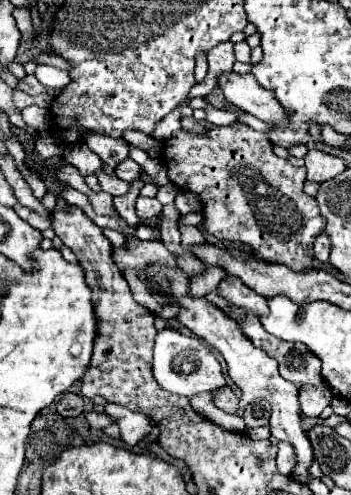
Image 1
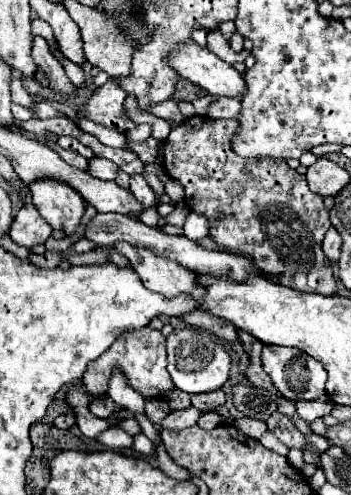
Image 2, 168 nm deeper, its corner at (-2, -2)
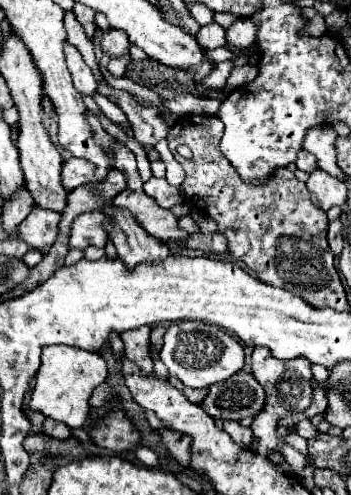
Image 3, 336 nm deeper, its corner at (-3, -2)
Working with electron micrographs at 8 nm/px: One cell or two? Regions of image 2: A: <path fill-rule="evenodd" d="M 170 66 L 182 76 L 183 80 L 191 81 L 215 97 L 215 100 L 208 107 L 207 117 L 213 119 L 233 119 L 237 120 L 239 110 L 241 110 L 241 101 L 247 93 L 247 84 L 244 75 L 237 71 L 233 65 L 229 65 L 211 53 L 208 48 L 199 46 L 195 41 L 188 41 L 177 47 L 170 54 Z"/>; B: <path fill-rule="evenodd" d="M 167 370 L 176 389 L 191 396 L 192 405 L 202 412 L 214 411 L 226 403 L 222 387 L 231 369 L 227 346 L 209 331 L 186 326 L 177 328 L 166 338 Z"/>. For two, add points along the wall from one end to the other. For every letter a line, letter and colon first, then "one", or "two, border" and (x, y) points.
A: two, border (215, 98), (219, 96), (235, 97), (240, 102)
B: two, border (221, 389), (217, 388), (208, 392), (190, 395)

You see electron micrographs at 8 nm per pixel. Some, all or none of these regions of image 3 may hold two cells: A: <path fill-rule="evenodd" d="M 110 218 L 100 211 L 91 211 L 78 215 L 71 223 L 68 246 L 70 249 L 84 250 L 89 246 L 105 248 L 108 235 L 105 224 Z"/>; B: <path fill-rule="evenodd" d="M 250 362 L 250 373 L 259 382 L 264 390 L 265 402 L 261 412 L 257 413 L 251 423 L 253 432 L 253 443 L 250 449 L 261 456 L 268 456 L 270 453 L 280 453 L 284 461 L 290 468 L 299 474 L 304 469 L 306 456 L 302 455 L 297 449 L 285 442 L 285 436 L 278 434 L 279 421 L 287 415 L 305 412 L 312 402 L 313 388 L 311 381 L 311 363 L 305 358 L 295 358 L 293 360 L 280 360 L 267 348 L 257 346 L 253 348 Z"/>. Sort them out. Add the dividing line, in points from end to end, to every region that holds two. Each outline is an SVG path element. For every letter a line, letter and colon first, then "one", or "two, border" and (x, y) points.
A: one
B: one

